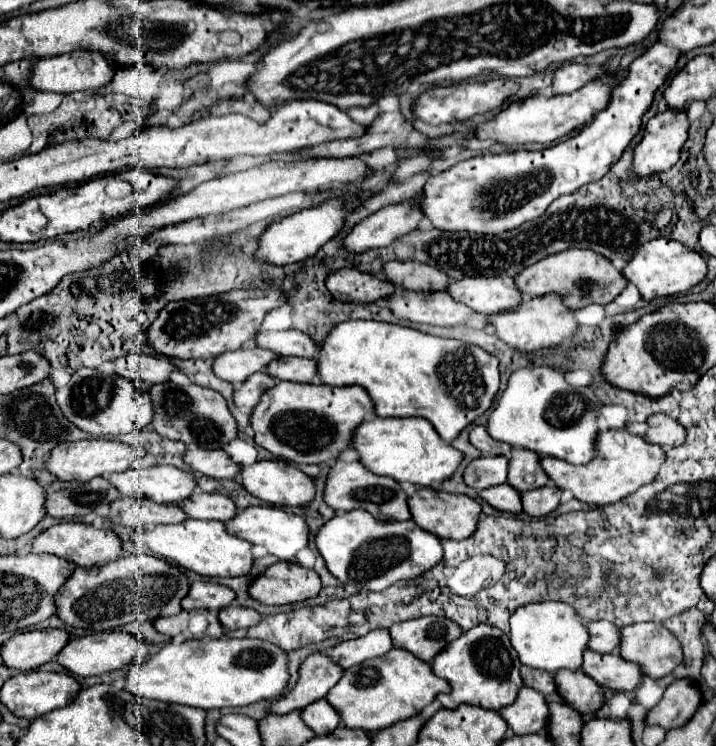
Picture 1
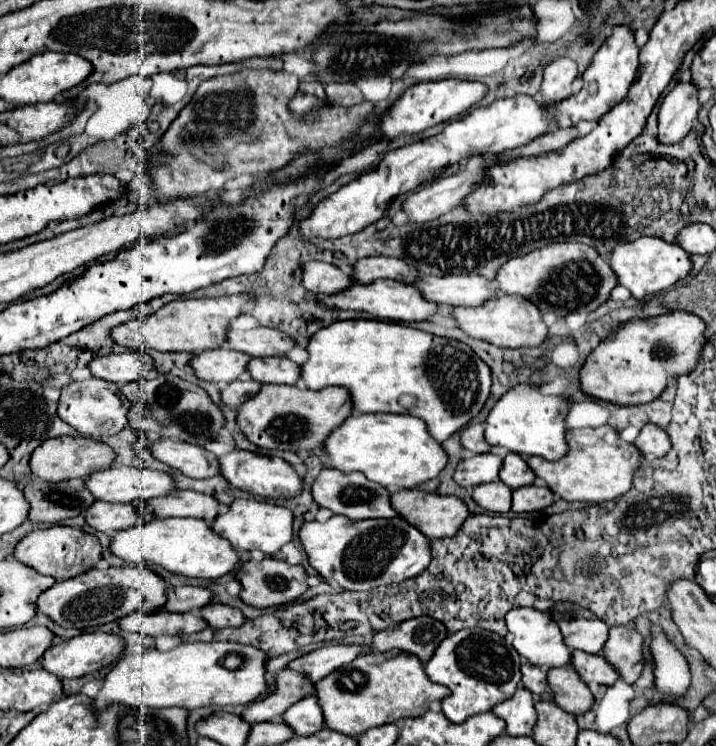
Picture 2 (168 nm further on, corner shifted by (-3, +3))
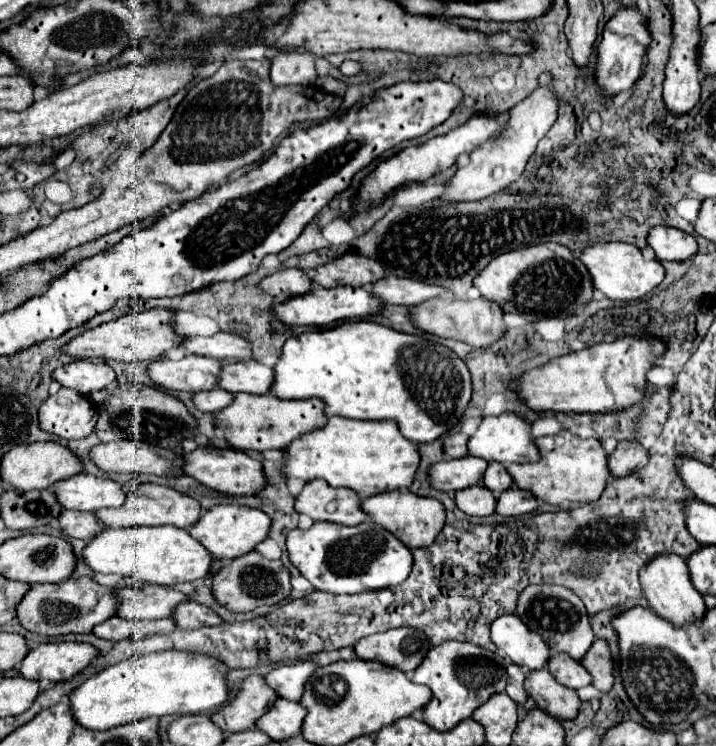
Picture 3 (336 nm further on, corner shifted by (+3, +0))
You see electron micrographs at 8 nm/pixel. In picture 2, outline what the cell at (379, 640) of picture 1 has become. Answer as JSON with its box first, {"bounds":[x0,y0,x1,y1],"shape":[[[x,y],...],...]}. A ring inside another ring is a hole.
{"bounds":[288,645,370,681],"shape":[[[326,645],[320,649],[314,649],[298,659],[294,659],[288,667],[296,669],[300,673],[306,673],[312,681],[324,679],[328,673],[336,671],[342,665],[348,665],[352,659],[356,659],[360,653],[370,649],[370,645]]]}

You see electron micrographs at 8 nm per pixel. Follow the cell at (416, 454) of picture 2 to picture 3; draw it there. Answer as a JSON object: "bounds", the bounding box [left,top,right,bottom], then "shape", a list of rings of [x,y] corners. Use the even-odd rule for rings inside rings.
{"bounds":[280,416,420,498],"shape":[[[332,416],[322,428],[302,434],[302,438],[284,448],[284,454],[286,462],[280,472],[286,480],[300,478],[310,482],[320,478],[332,488],[352,488],[360,498],[408,488],[420,464],[416,444],[406,440],[394,422],[352,420],[342,416]]]}

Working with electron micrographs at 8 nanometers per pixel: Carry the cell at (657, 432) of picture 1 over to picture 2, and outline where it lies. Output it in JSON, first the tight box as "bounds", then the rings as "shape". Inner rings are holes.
{"bounds":[636,423,672,457],"shape":[[[648,423],[640,429],[640,435],[636,437],[636,447],[642,451],[642,455],[654,455],[654,457],[664,457],[672,447],[672,441],[668,441],[668,433],[654,425],[654,423]]]}

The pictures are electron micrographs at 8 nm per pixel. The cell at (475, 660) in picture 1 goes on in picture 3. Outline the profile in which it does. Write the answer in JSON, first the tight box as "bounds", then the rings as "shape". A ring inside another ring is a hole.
{"bounds":[412,640,506,730],"shape":[[[448,640],[436,648],[430,648],[424,662],[412,674],[412,682],[424,684],[432,690],[432,700],[424,706],[422,720],[434,730],[450,730],[458,722],[472,716],[472,712],[484,704],[492,694],[506,688],[506,658],[492,654],[470,642]]]}

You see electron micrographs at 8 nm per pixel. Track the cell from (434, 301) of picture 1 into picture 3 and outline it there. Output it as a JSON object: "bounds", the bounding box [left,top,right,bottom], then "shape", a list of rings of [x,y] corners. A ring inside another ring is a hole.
{"bounds":[270,286,382,326],"shape":[[[316,286],[302,296],[294,296],[282,304],[274,304],[274,308],[270,312],[274,312],[274,316],[280,316],[278,320],[284,320],[284,324],[288,324],[288,326],[326,326],[336,320],[374,316],[374,314],[378,314],[380,306],[382,306],[382,302],[364,288],[352,288],[352,286],[320,288],[320,286]]]}

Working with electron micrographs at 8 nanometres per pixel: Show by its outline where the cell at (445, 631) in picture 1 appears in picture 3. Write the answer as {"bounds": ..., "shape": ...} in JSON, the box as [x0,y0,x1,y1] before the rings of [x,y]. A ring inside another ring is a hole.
{"bounds":[354,628,430,674],"shape":[[[396,628],[362,638],[354,650],[362,660],[378,660],[402,670],[404,674],[410,674],[418,668],[418,664],[422,664],[430,644],[426,634],[418,632],[416,628]]]}

